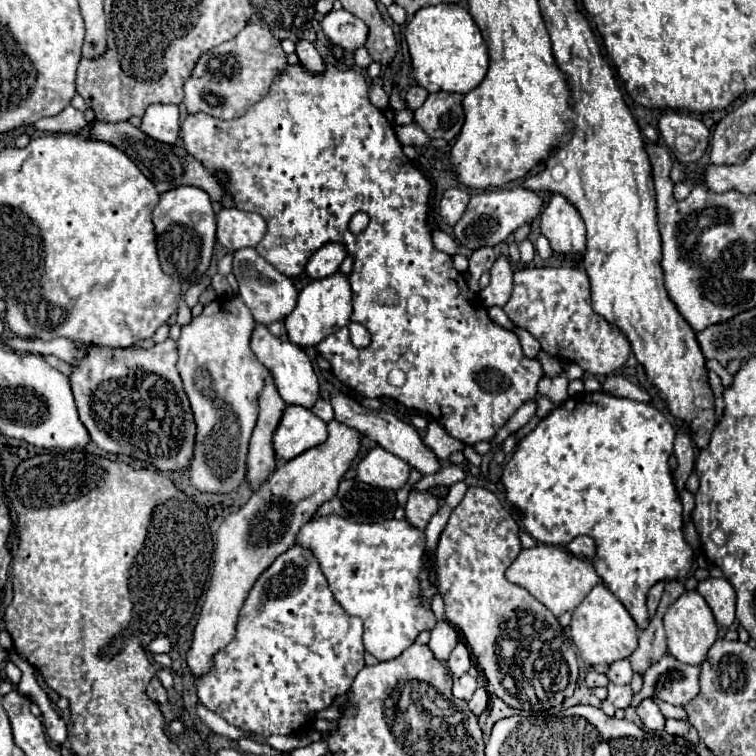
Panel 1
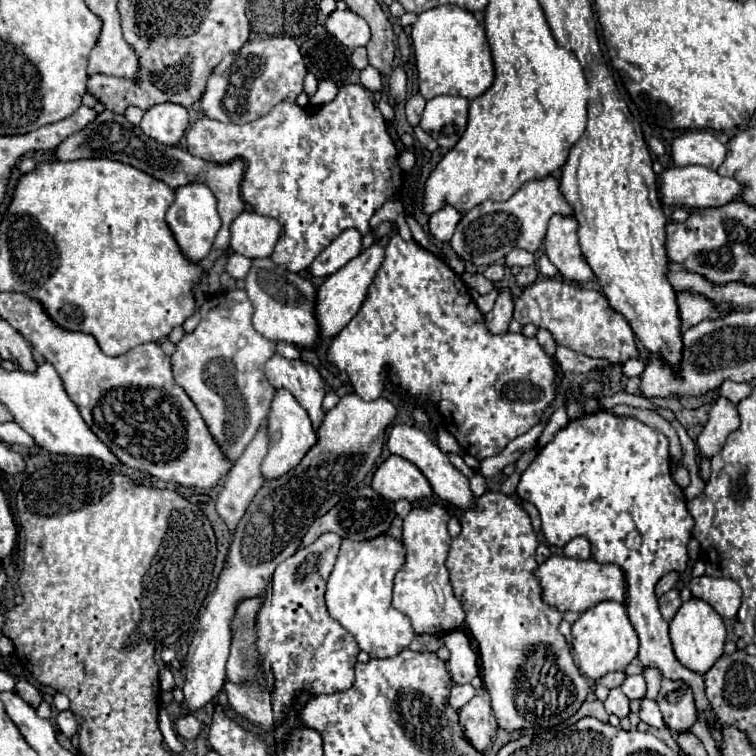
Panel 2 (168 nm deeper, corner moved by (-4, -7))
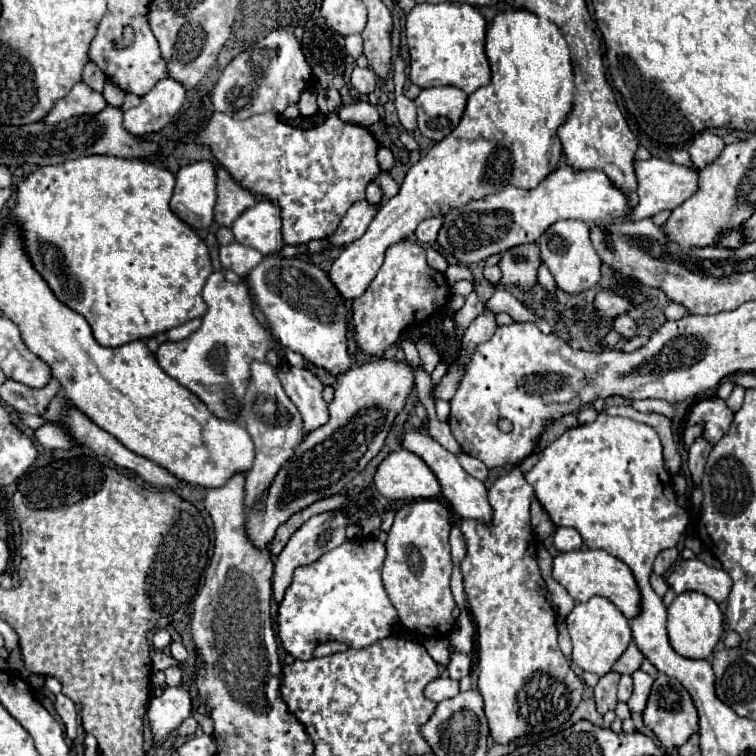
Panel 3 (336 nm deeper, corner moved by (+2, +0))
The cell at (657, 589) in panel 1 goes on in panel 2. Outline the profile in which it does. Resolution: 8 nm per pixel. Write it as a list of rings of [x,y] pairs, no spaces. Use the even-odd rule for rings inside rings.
[[[667,572],[659,582],[657,582],[657,588],[655,588],[655,594],[657,596],[661,596],[661,594],[665,594],[667,590],[671,590],[675,584],[677,584],[677,580],[679,580],[679,572]]]

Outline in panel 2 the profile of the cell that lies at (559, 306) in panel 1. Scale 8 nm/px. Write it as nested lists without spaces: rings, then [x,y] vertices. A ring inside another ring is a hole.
[[[545,278],[541,282],[533,282],[523,290],[523,294],[515,300],[513,318],[519,324],[535,324],[539,328],[547,328],[557,344],[563,344],[579,354],[605,358],[611,364],[627,362],[629,358],[637,358],[635,334],[629,322],[615,312],[607,298],[591,288],[573,284],[565,278]]]

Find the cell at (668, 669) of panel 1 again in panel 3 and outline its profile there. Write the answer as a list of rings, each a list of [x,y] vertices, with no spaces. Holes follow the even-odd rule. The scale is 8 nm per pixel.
[[[659,675],[653,683],[647,709],[643,711],[643,721],[647,727],[653,729],[653,733],[659,737],[659,741],[665,747],[679,747],[683,745],[693,731],[697,731],[697,709],[687,693],[687,689],[677,681],[667,675]]]

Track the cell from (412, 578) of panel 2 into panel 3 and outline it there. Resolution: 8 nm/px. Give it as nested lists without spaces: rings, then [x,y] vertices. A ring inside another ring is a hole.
[[[419,499],[403,505],[393,521],[387,539],[387,557],[383,565],[383,585],[395,605],[401,623],[425,637],[445,637],[453,629],[455,601],[449,589],[451,515],[437,499]]]

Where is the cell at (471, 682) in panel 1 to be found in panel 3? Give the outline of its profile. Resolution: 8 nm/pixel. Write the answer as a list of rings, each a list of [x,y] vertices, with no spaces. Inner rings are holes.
[[[439,677],[425,687],[425,697],[435,703],[445,701],[449,697],[455,697],[457,693],[459,693],[459,681],[453,681],[449,677]]]

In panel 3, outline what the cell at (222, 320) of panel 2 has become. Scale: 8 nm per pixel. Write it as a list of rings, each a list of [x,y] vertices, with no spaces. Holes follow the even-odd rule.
[[[211,273],[201,295],[207,305],[207,311],[201,317],[201,327],[183,341],[165,341],[159,345],[155,357],[161,369],[197,395],[215,417],[235,421],[237,413],[225,405],[225,393],[237,397],[237,409],[241,411],[241,397],[249,383],[249,361],[265,361],[267,351],[275,349],[277,339],[257,321],[257,317],[253,317],[253,303],[243,283],[229,283],[223,273]]]

